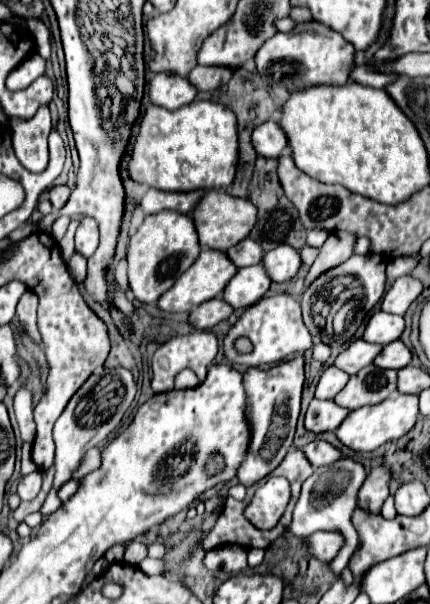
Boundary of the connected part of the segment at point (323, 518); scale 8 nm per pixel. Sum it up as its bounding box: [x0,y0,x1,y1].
[288,456,368,578]

